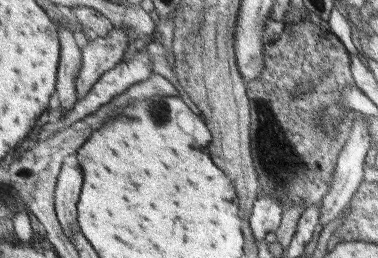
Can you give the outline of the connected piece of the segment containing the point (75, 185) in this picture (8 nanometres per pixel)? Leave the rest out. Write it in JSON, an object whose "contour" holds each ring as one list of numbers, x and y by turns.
{"contour":[[61,164,53,193,54,212,61,230,70,242,73,242,71,240,73,228,69,224,75,226,75,202,77,202,79,186,81,186,81,168,77,164,71,168,67,164]]}

